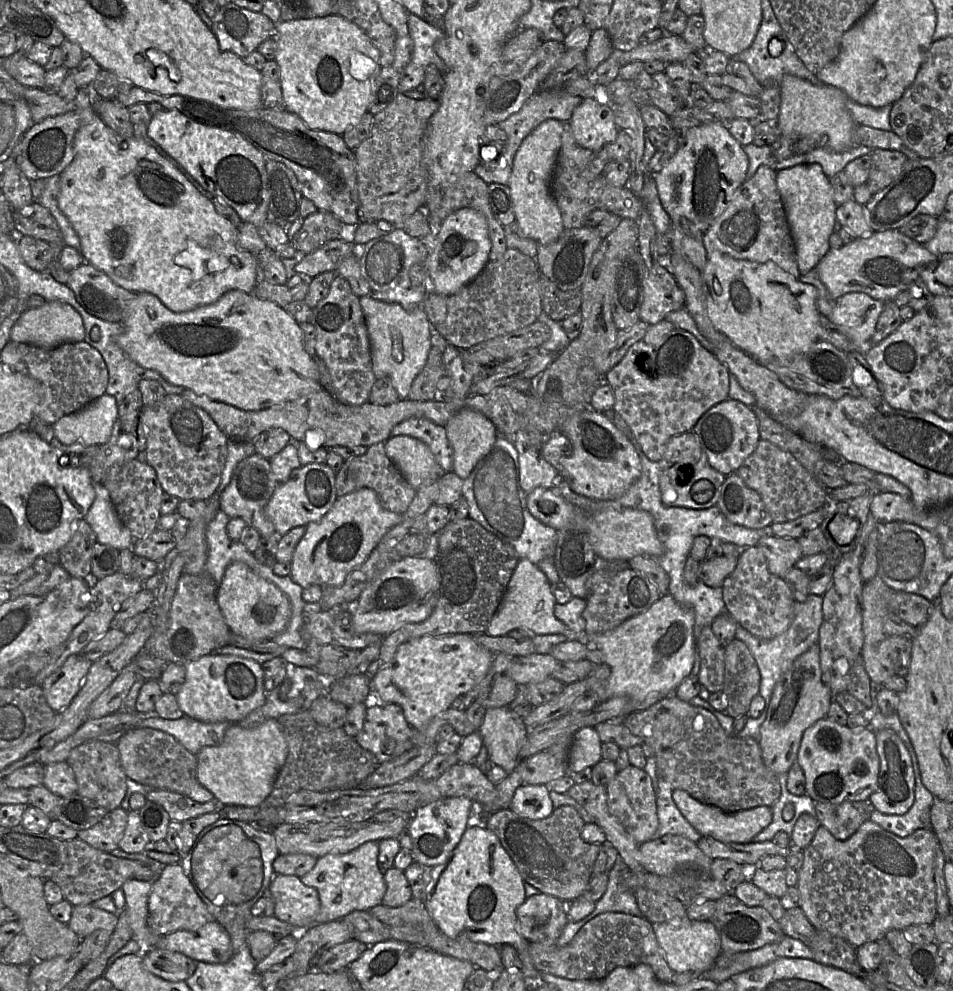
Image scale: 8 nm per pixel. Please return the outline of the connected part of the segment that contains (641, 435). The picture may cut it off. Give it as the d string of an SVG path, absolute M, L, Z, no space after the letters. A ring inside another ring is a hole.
M675 328L656 343L647 344L643 340L634 343L621 361L604 375L604 381L614 393L612 409L627 423L643 453L652 461L660 461L671 437L691 432L703 414L729 399L730 372L691 333Z

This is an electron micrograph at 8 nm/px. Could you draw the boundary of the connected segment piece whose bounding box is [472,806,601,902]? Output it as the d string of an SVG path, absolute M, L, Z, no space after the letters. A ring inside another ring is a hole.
M572 806L558 807L549 817L541 820L523 818L508 808L472 822L481 822L496 834L523 881L540 893L570 902L586 889L601 845L582 840L581 831L585 823Z

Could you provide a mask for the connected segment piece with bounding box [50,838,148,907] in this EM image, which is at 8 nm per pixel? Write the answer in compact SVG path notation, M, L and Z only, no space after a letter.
M75 838L66 841L66 861L50 880L59 886L63 899L75 907L88 905L100 898L110 896L143 867L148 866L141 861L115 857Z

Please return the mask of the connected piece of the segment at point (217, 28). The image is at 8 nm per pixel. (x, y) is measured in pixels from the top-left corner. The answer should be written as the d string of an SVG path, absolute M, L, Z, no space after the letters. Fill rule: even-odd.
M229 2L217 8L211 19L219 48L245 58L266 39L277 34L275 23L261 12L253 12Z

